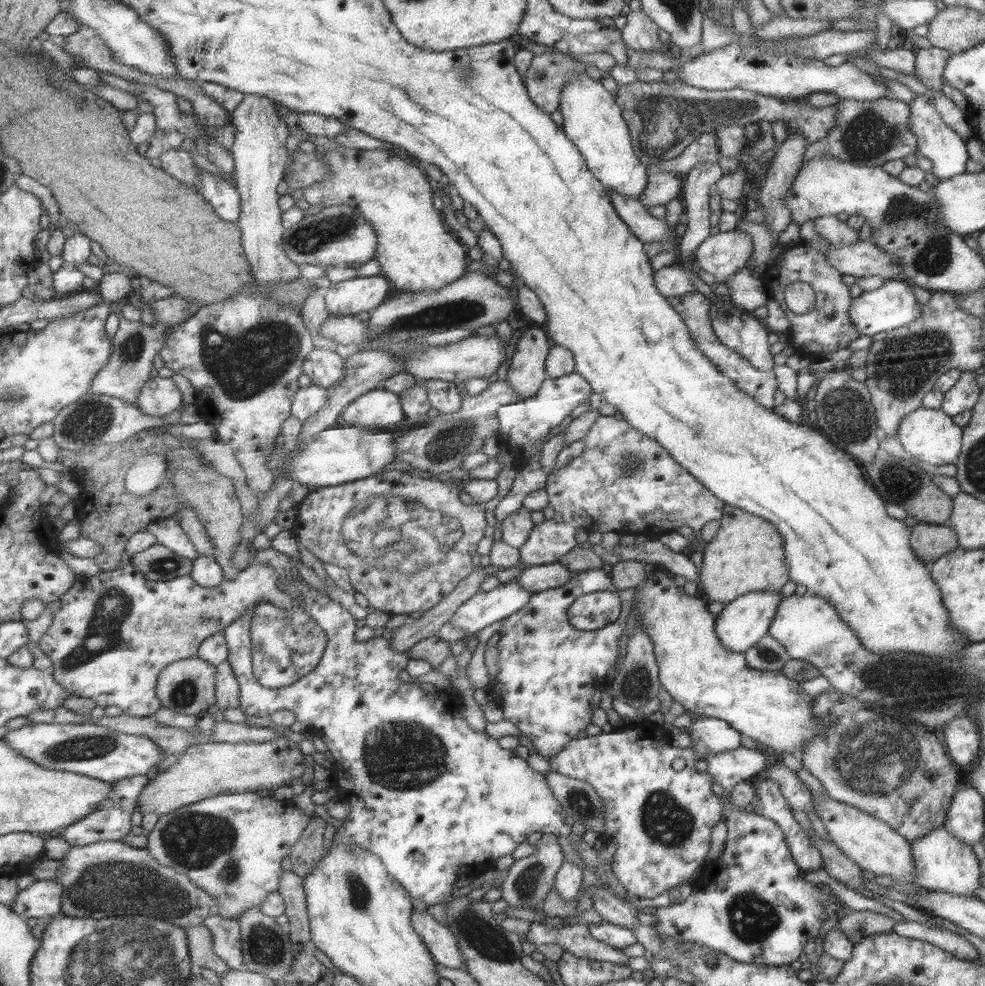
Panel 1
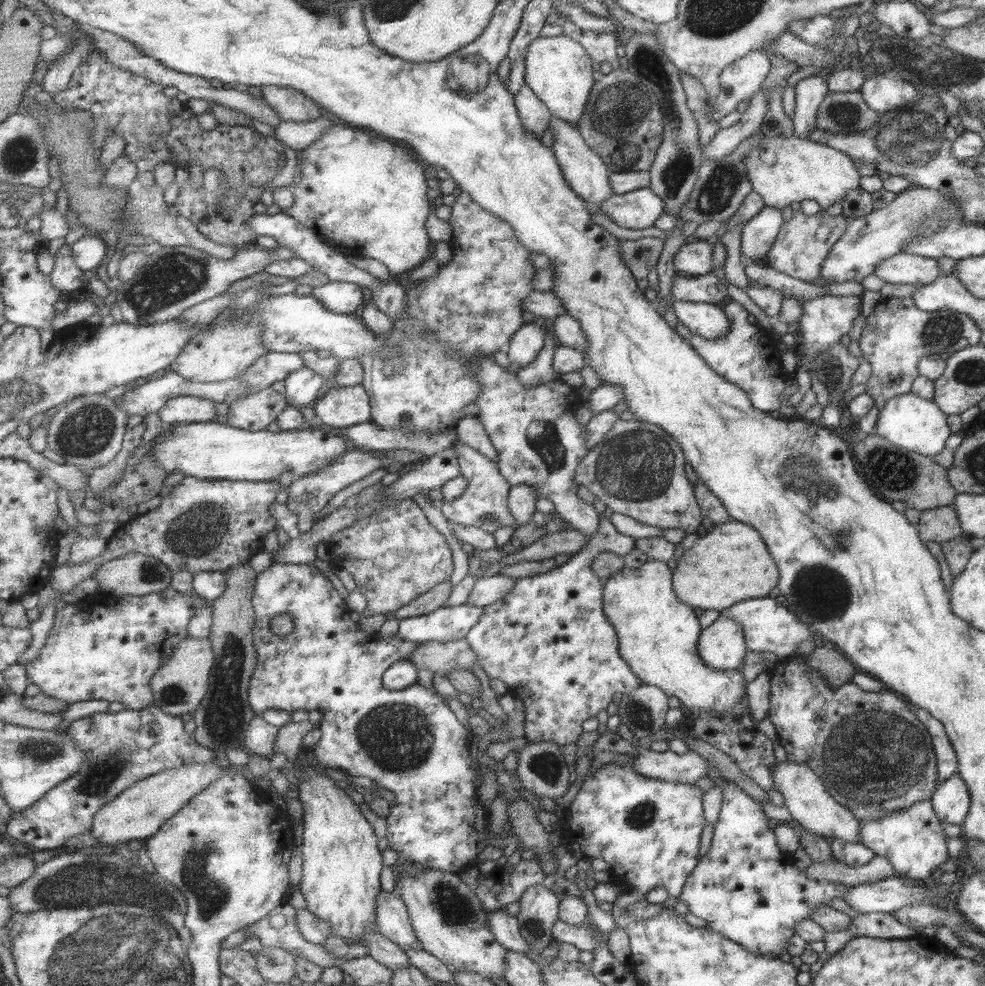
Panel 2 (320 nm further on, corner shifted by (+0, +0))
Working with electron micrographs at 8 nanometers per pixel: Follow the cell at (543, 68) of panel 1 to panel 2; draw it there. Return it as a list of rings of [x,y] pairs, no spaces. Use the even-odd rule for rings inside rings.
[[[522,84],[516,92],[514,105],[523,130],[531,133],[537,141],[541,141],[543,132],[547,130],[547,122],[551,118],[549,109],[526,84]]]

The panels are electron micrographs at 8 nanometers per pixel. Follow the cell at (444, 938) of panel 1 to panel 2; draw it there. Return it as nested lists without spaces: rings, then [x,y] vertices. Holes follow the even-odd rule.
[[[383,891],[376,900],[378,932],[404,947],[415,947],[421,950],[421,941],[417,938],[414,923],[403,897]]]

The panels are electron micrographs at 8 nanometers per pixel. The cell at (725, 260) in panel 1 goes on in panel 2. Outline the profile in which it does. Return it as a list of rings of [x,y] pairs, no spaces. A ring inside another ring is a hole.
[[[700,239],[685,242],[674,254],[674,271],[684,275],[709,274],[712,245],[713,241]]]

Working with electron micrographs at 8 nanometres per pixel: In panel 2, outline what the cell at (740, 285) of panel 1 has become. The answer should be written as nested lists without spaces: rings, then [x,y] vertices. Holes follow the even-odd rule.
[[[764,206],[742,226],[740,253],[744,265],[756,263],[766,254],[782,222],[781,210]]]

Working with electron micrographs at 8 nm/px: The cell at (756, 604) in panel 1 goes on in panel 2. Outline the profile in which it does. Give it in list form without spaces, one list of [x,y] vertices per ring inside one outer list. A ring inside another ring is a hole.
[[[721,616],[699,633],[696,651],[705,666],[721,671],[735,670],[747,652],[740,626]]]

